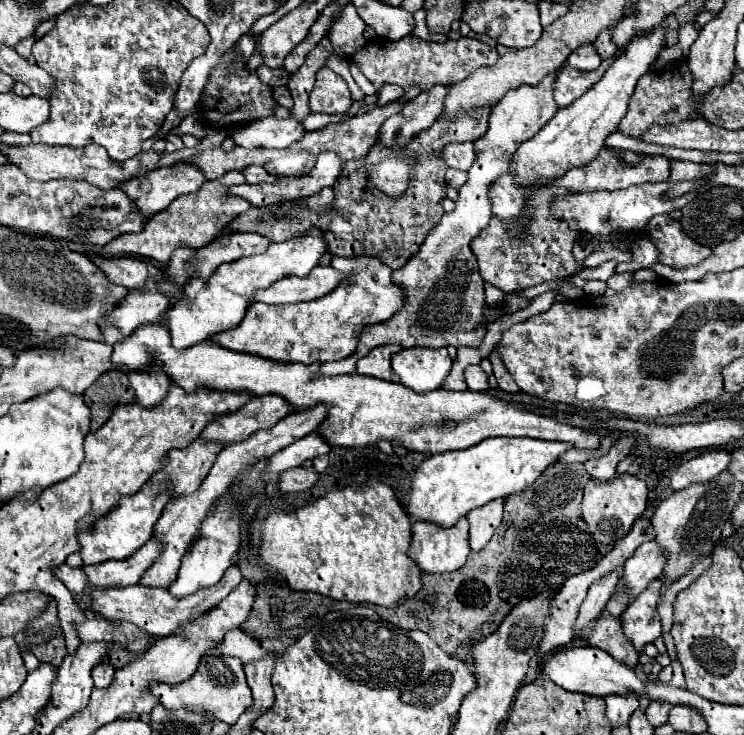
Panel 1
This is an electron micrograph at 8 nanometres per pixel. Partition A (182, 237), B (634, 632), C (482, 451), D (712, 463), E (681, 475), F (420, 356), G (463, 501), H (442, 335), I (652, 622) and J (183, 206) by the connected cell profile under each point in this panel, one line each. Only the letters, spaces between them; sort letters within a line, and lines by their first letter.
A J
B I
C G
D E
F
H

